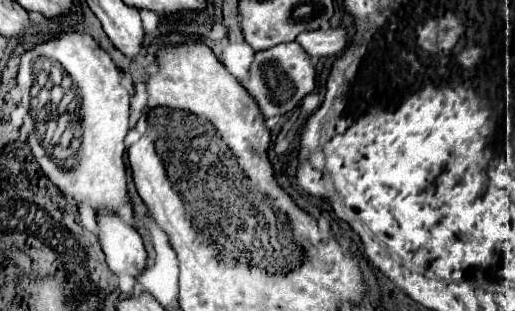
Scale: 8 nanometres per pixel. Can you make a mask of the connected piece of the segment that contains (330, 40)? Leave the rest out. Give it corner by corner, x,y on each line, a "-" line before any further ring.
342,27
336,29
318,29
318,31
306,31
298,35
298,43
306,49
310,57
328,57
328,55
338,55
346,49
348,33

